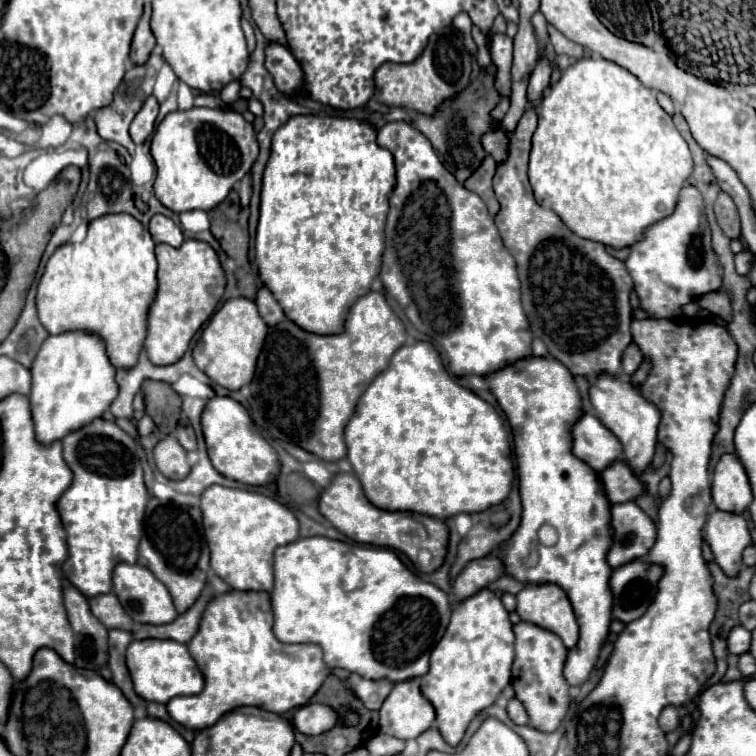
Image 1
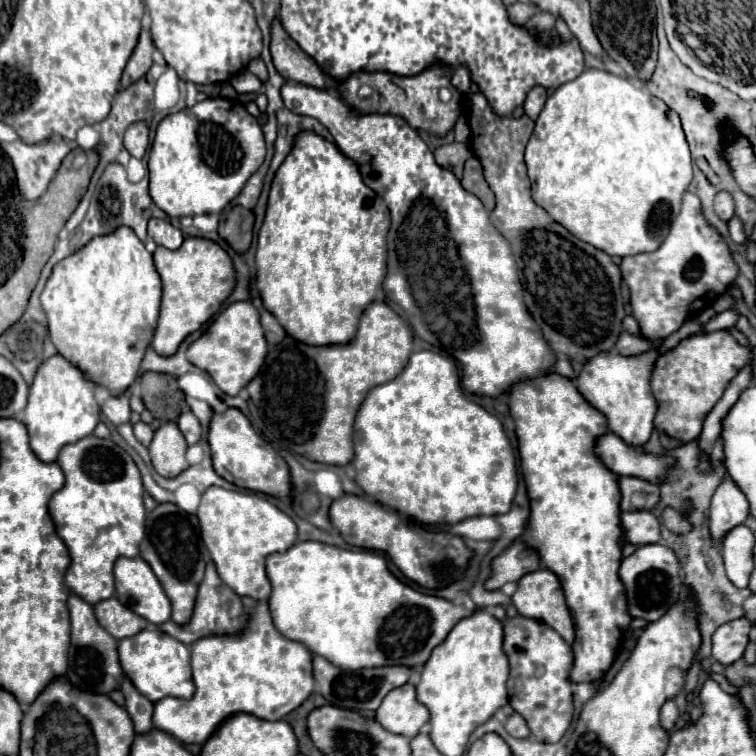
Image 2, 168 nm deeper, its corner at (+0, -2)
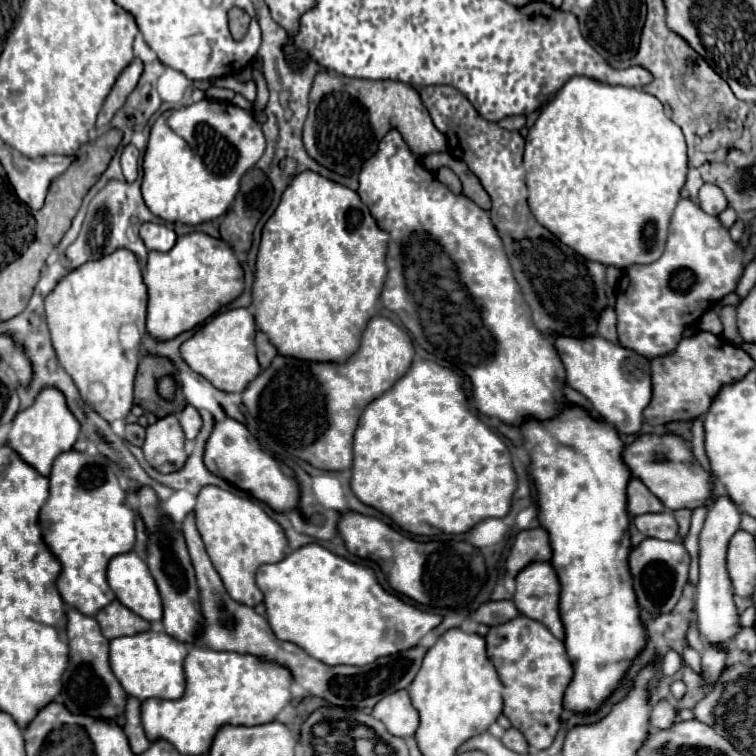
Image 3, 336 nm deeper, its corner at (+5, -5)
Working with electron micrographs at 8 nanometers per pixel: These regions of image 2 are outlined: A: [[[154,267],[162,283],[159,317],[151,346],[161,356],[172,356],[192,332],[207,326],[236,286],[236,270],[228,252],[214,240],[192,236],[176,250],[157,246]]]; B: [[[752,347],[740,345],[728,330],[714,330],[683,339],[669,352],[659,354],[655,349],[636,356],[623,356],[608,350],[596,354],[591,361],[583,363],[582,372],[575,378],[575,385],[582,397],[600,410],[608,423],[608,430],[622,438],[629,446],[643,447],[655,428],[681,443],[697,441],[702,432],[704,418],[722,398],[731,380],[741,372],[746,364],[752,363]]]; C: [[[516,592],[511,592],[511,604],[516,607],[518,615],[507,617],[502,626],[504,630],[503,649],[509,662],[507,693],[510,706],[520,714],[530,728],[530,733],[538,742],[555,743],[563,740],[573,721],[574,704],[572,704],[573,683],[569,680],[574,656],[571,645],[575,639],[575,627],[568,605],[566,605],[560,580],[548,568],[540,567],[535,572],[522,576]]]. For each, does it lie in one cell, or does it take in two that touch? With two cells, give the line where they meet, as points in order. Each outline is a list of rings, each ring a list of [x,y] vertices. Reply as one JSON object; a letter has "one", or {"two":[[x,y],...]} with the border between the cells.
{"A":"one","B":{"two":[[659,354],[650,376],[650,388],[656,403],[652,420],[655,427]]},"C":{"two":[[518,615],[521,614],[525,617],[533,617],[543,621],[570,645]]}}

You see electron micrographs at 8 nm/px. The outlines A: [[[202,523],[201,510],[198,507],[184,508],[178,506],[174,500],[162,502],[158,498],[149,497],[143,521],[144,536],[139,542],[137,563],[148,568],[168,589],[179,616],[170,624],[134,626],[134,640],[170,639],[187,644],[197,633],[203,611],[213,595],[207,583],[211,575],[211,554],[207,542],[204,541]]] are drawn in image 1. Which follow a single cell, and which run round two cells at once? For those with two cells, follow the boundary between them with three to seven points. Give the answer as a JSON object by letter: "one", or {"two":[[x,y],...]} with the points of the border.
{"A":{"two":[[207,588],[187,610],[179,615]]}}

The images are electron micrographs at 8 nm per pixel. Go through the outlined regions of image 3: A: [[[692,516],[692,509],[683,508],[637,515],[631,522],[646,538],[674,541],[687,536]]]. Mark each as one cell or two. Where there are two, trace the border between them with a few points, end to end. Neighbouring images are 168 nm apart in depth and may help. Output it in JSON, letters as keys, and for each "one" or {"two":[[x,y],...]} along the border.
{"A":{"two":[[672,510],[672,517],[677,525],[676,532],[679,537]]}}

